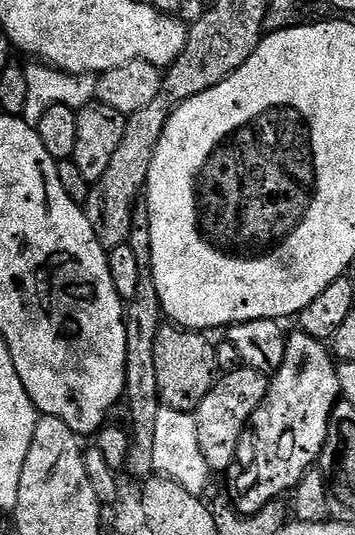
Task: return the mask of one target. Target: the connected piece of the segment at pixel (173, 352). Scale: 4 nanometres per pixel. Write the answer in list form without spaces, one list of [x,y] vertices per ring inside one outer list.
[[[172,322],[166,323],[159,330],[155,342],[155,371],[159,378],[159,394],[164,407],[175,411],[196,413],[203,398],[207,398],[207,394],[211,394],[211,390],[217,385],[219,373],[215,362],[215,344],[205,336],[208,335],[191,328],[179,328]]]

